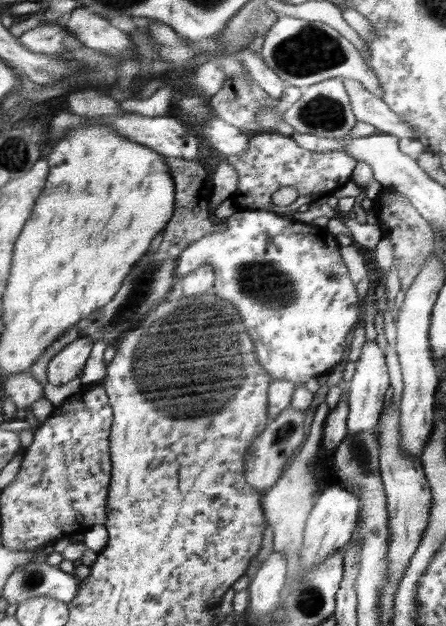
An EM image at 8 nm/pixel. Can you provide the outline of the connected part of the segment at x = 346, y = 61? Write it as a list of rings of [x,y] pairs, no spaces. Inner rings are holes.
[[[279,16],[264,36],[263,42],[261,58],[287,85],[297,86],[303,90],[322,80],[340,76],[343,79],[360,81],[365,90],[369,90],[377,98],[381,99],[383,96],[383,87],[379,85],[377,73],[365,63],[353,43],[324,20],[310,22],[305,20],[305,16]]]

